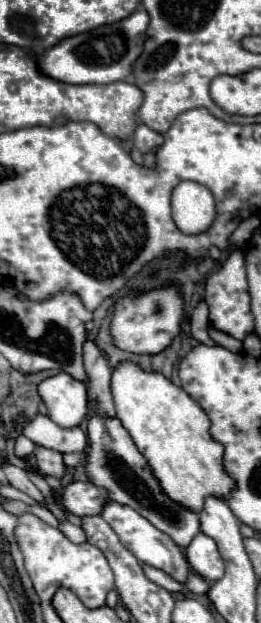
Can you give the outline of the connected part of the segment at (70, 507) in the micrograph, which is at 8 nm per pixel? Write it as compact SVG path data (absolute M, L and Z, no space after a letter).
M69 482L61 488L59 496L53 492L55 504L77 516L93 516L103 510L103 504L109 500L107 492L93 486L91 482Z

